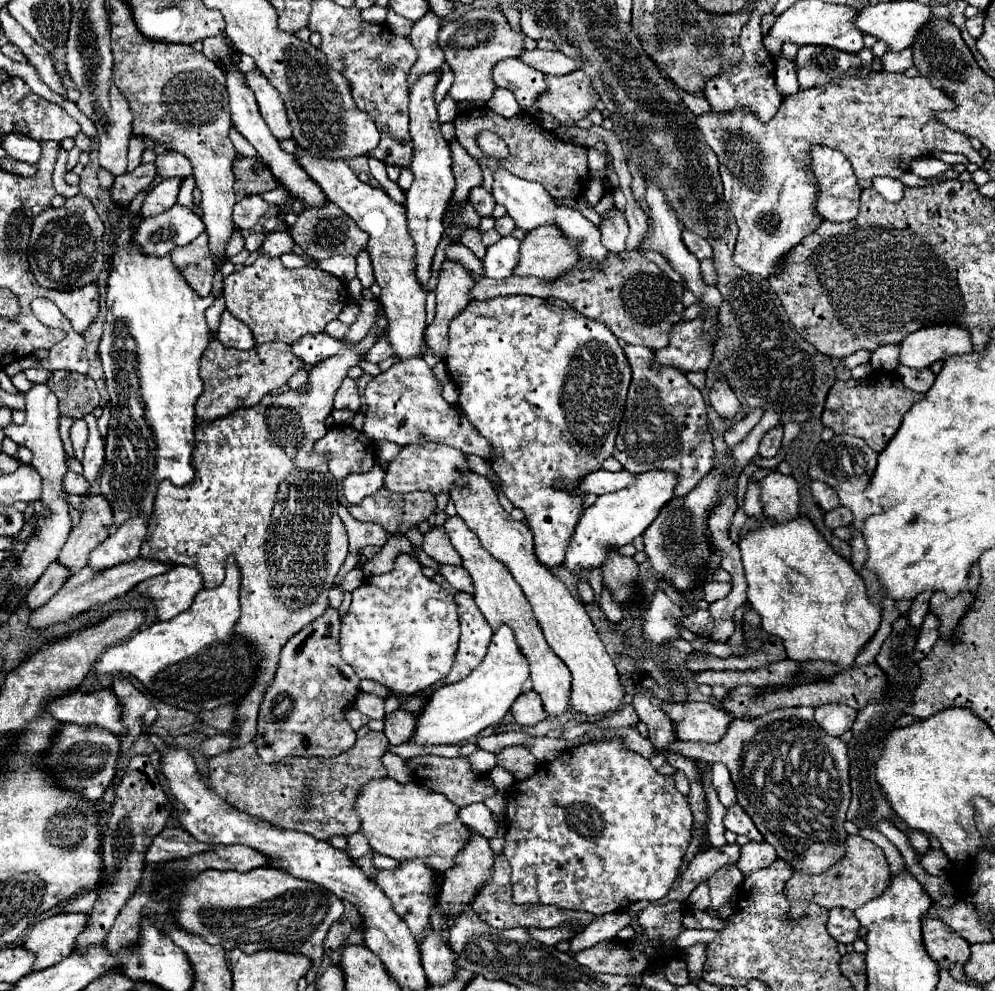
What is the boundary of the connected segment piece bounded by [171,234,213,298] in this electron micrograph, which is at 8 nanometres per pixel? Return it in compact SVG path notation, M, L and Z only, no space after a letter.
M201 234L193 244L175 248L171 252L173 264L179 268L187 284L197 292L197 296L209 296L213 278L213 260L209 260L207 236Z

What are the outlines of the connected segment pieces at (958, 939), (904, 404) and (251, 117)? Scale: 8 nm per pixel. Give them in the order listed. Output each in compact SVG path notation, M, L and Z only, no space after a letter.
M929 914L923 916L923 936L927 952L933 956L933 960L937 960L937 964L943 964L945 968L949 968L953 962L965 964L971 954L971 944L963 936L959 936L939 918L931 918Z
M873 372L863 380L837 380L827 394L821 422L823 426L833 428L835 434L861 436L869 448L881 452L885 444L893 438L893 434L899 430L903 414L921 398L923 394L905 388L905 384L901 384L901 378L895 372Z
M227 70L225 72L225 78L227 78L227 92L229 92L229 108L231 108L231 120L233 120L233 126L245 136L245 140L259 152L259 156L265 160L265 164L271 168L273 176L285 184L297 198L301 198L305 202L305 206L317 206L321 202L325 202L325 194L321 192L321 188L317 188L317 184L307 176L307 172L295 162L295 156L293 154L287 154L277 138L271 136L267 124L261 120L261 114L259 114L259 108L257 108L257 100L251 92L251 88L245 84L245 74L239 72L239 70Z

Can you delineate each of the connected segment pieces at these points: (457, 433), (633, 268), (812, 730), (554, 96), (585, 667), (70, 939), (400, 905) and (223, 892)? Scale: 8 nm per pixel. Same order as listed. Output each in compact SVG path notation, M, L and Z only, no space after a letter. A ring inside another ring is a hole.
M423 358L405 360L405 364L393 364L387 372L375 376L367 384L363 398L367 404L363 432L373 442L391 440L399 446L407 446L419 440L433 440L453 446L461 452L477 454L483 460L491 460L489 442L481 438L479 432L475 432L459 406L451 406L443 400L441 386Z
M639 250L633 252L621 252L621 254L607 254L609 264L601 264L599 268L587 266L585 262L579 262L575 270L549 284L539 278L527 276L509 276L505 280L491 280L491 278L479 278L469 290L471 300L487 300L497 296L509 296L509 294L529 294L539 298L561 298L567 300L571 308L581 312L583 316L603 322L621 342L627 344L641 344L651 350L665 348L669 328L681 320L683 312L683 286L669 276L665 276L655 262L647 260Z
M785 708L773 710L753 720L733 720L727 734L717 744L681 742L677 740L669 752L689 756L693 760L721 762L729 768L737 790L737 804L749 814L765 840L777 850L777 856L793 866L793 870L823 872L845 854L845 812L851 802L849 788L849 754L847 746L833 736L821 732L813 720L813 708Z
M575 70L565 76L545 74L545 84L547 90L539 94L533 110L529 110L531 116L553 114L559 122L575 126L579 120L587 118L591 110L595 110L599 94L585 72Z
M465 470L465 472L461 472L459 476L461 476L461 480L465 480L465 488L463 488L463 486L451 488L451 498L453 498L455 506L457 506L457 514L459 514L459 516L465 520L465 524L479 536L481 546L483 546L493 558L497 558L499 562L503 562L505 568L513 574L515 582L521 586L525 598L529 600L529 604L531 604L531 608L533 608L533 614L535 614L535 618L537 618L537 622L539 622L539 626L541 626L541 630L543 630L543 634L545 634L547 644L549 644L551 650L565 662L565 666L571 670L571 676L573 676L571 702L569 702L571 708L575 708L575 710L581 712L581 714L587 714L587 716L601 716L601 714L607 714L609 710L617 710L619 704L621 704L621 698L623 698L623 694L625 694L625 688L621 686L621 680L619 680L619 674L617 674L617 670L615 670L615 664L613 664L611 656L607 654L605 644L601 642L599 632L597 632L595 624L591 622L591 618L589 618L589 614L587 614L583 602L575 600L575 598L569 594L567 586L565 586L547 566L539 564L539 560L537 560L537 556L535 556L535 552L533 552L533 534L531 534L531 530L527 528L525 522L507 520L509 514L501 508L501 504L499 504L499 500L497 500L497 494L495 494L495 490L491 488L489 480L487 480L485 476L481 476L481 474L477 474L477 472L471 472L471 470L469 470L469 472Z
M55 914L29 928L23 938L25 950L35 954L33 972L59 964L73 952L77 934L85 928L85 914Z
M403 860L395 870L383 870L383 868L375 870L373 882L391 900L393 910L405 920L409 930L413 934L423 934L431 926L431 910L437 904L439 890L441 890L441 886L437 884L437 876L439 874L421 860Z
M253 868L249 872L217 872L209 870L193 880L185 880L185 888L173 896L171 912L181 922L187 932L201 934L209 944L221 944L225 950L243 950L245 954L255 954L259 950L275 950L287 954L301 954L321 966L323 958L323 938L329 924L343 916L343 900L333 896L333 892L321 888L319 884L297 880L287 872L277 868Z

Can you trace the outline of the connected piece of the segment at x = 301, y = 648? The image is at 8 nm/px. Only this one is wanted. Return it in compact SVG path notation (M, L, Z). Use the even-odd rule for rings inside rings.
M329 606L283 646L275 680L265 692L259 710L255 746L263 762L279 764L287 758L311 756L329 758L355 744L357 736L345 714L353 708L361 688L357 674L339 654L339 628L341 616Z

